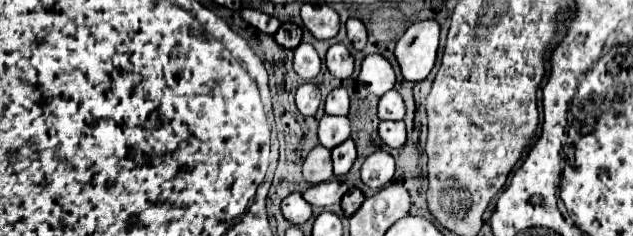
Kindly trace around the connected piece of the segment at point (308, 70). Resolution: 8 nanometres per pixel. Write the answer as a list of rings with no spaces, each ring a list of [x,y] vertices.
[[[301,43],[301,45],[295,49],[295,59],[293,59],[293,63],[295,63],[297,75],[299,75],[301,79],[305,79],[305,81],[313,79],[313,77],[319,73],[319,69],[321,69],[321,59],[319,59],[315,47],[309,45],[309,43]]]

